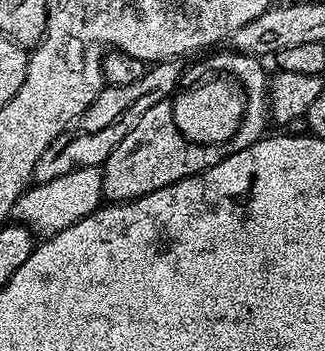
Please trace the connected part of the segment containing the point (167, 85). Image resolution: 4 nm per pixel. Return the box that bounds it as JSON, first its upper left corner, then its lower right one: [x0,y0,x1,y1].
[33,60,183,184]

